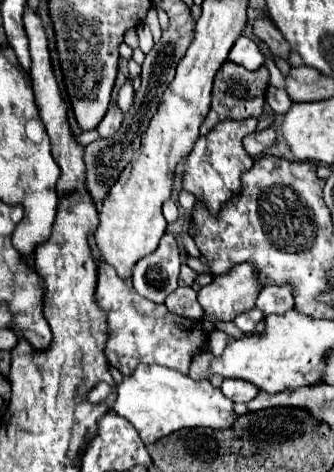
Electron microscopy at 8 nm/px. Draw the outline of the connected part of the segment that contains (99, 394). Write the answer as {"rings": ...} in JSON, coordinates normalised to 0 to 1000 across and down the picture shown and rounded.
{"rings":[[[299,809],[293,818],[281,818],[263,835],[257,835],[257,847],[275,852],[275,856],[299,856],[299,852],[317,852],[317,843],[335,835],[335,818],[317,814],[317,809]]]}

